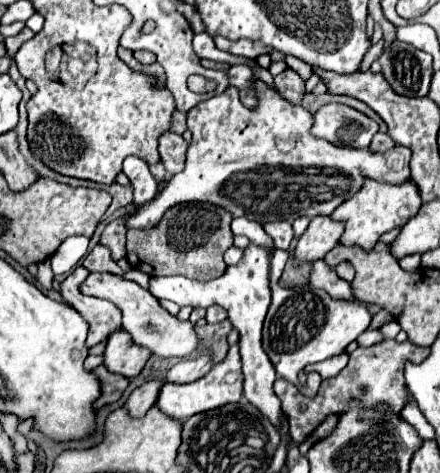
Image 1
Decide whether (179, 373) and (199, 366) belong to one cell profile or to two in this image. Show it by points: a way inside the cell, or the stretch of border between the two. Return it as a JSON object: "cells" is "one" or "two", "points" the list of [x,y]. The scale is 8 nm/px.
{"cells":"one","points":[[189,368]]}

